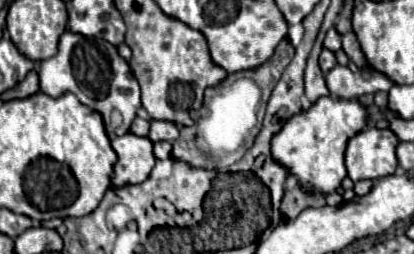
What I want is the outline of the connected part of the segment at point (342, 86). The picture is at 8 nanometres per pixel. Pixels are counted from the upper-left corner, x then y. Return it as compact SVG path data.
M338 64L326 74L326 86L334 98L356 100L362 94L390 90L392 82L380 72L372 72L370 78L364 78L360 72L352 72L348 66Z

